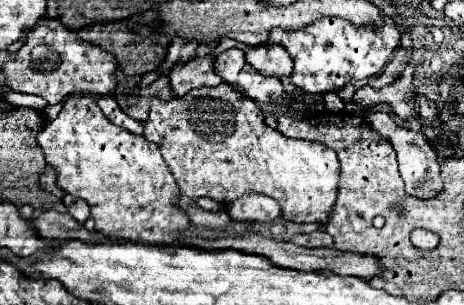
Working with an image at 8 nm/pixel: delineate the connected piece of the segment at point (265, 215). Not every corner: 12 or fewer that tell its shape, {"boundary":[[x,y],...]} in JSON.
{"boundary":[[260,193],[228,203],[234,221],[270,223],[280,205]]}

